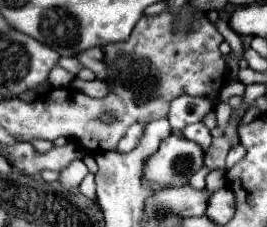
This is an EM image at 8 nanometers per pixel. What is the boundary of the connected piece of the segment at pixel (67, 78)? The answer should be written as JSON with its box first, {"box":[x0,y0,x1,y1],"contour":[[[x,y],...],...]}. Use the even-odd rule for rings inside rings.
{"box":[49,67,75,88],"contour":[[[54,67],[49,73],[49,82],[55,88],[68,87],[75,76],[61,67]]]}

